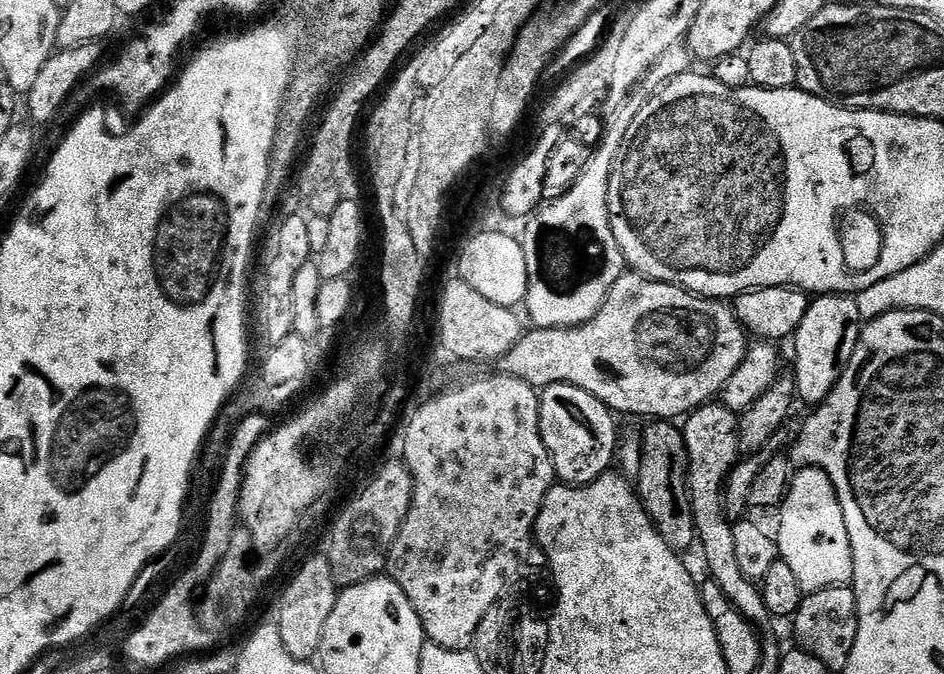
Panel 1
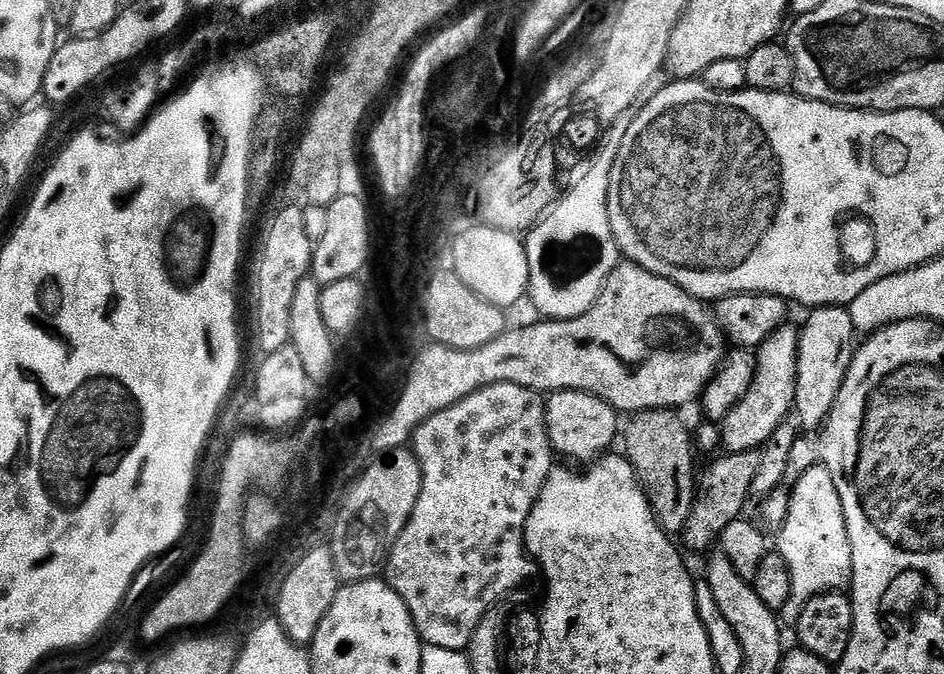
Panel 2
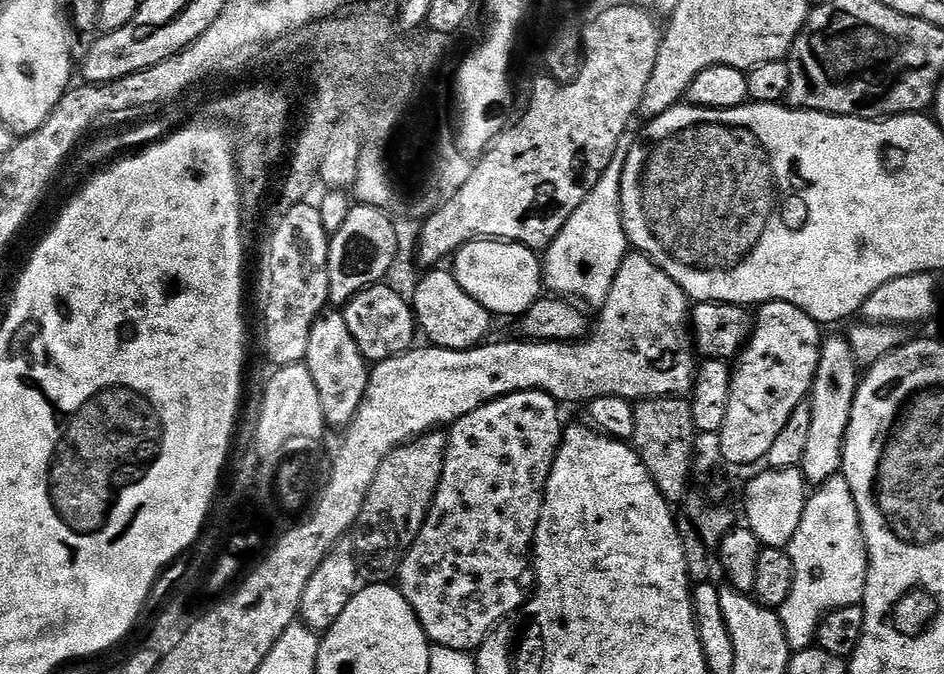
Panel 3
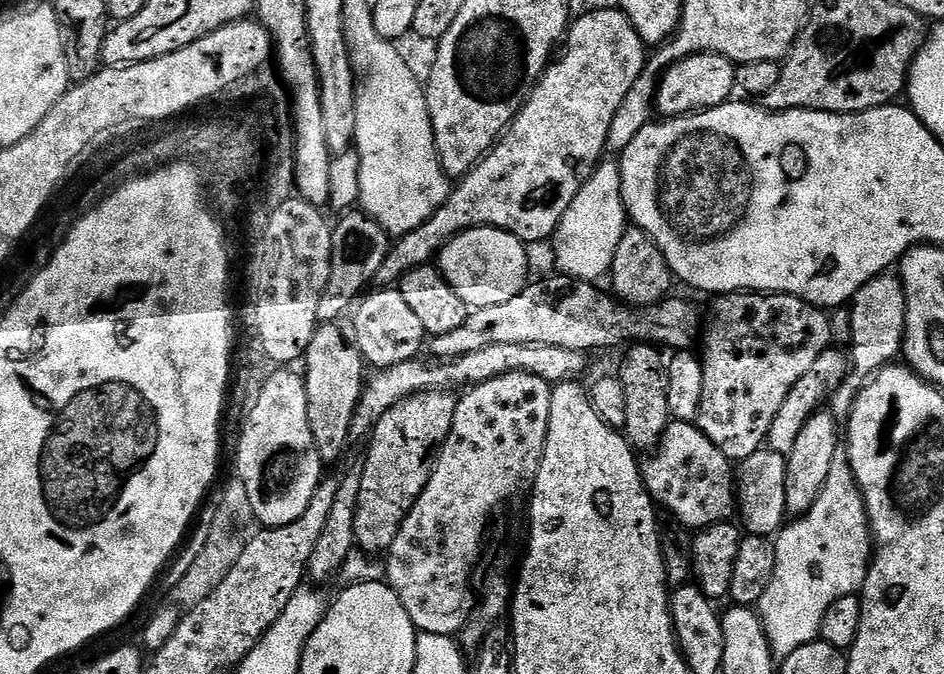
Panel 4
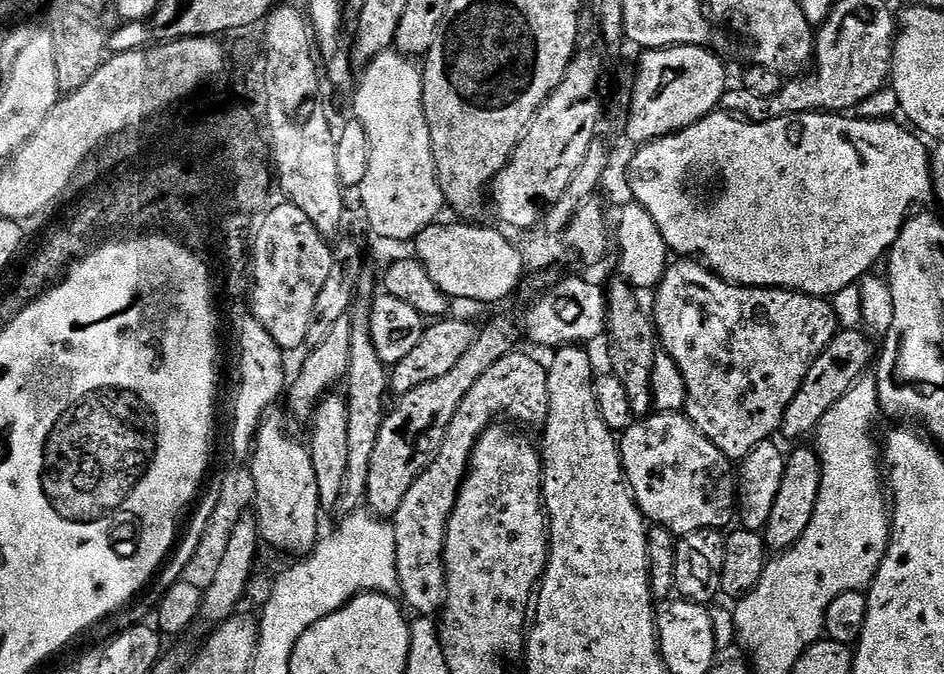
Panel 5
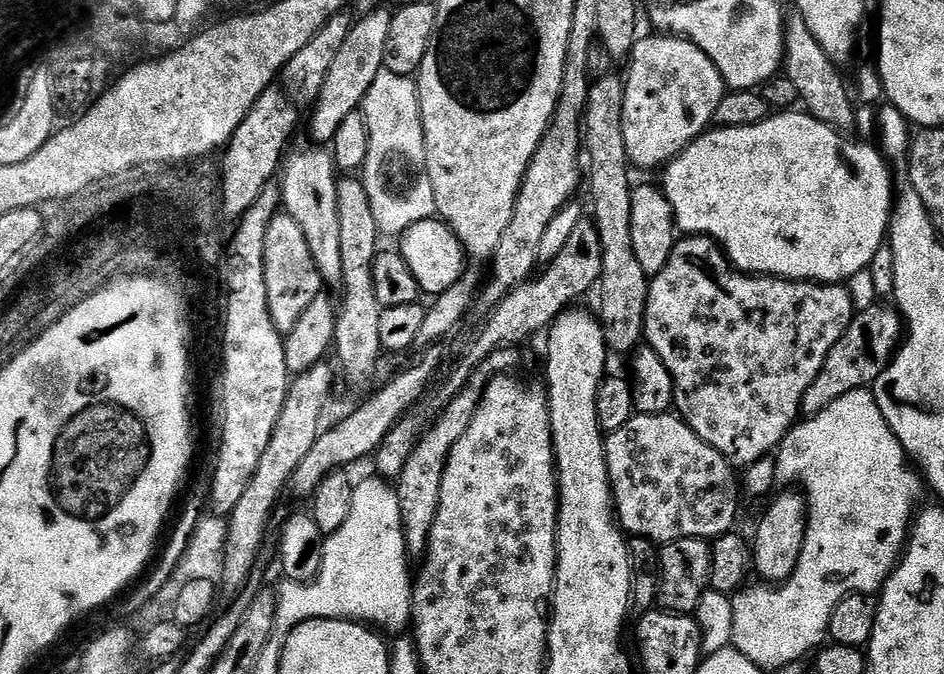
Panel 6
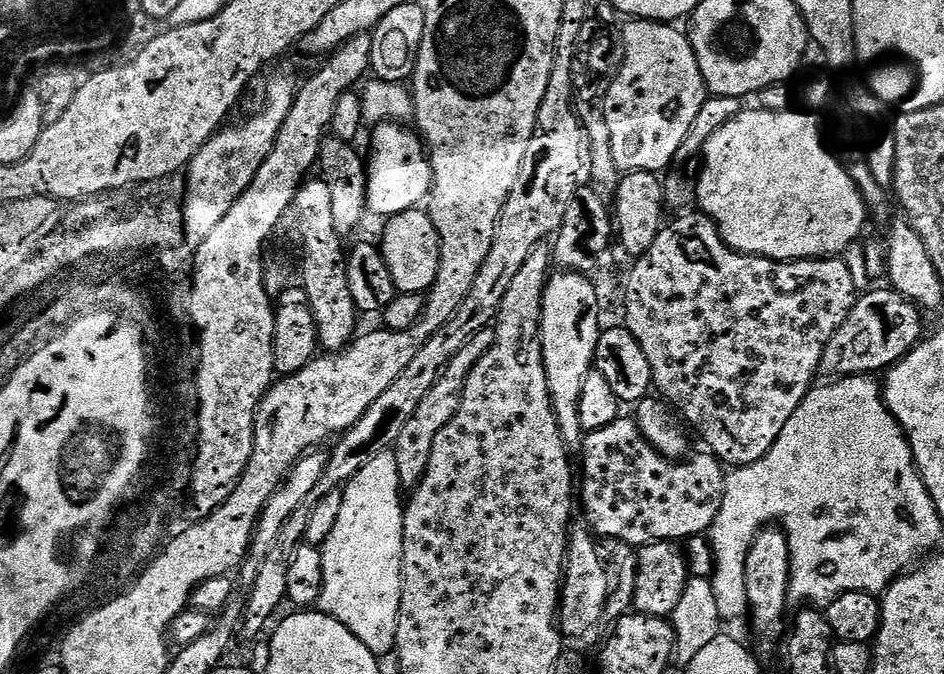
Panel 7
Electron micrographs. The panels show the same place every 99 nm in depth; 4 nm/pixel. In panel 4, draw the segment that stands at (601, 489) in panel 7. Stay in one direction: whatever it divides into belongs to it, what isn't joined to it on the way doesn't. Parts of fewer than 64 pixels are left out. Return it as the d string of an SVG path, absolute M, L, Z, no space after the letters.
M669 423L663 438L649 456L652 457L648 461L645 459L640 466L640 476L646 490L651 494L653 504L663 511L665 508L678 523L685 524L691 530L699 530L731 521L737 515L737 481L734 479L733 461L728 460L726 454L714 446L714 442L710 442L710 438L706 438L706 434L695 423Z

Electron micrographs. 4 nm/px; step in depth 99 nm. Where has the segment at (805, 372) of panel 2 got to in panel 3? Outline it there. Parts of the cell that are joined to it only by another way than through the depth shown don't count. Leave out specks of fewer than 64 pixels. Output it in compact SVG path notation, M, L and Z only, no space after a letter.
M832 336L820 346L820 357L816 362L816 376L812 379L810 395L806 400L808 423L804 429L804 448L801 450L799 469L803 479L812 486L819 486L841 471L841 451L848 426L852 400L858 383L858 361L850 343L840 336Z

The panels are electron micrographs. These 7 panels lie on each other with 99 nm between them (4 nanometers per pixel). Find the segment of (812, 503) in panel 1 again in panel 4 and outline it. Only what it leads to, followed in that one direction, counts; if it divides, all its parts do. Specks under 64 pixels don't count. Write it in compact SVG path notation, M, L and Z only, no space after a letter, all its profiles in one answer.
M837 454L832 463L830 478L816 500L816 505L802 517L793 519L787 526L780 528L774 540L776 565L770 586L762 594L758 605L760 621L768 635L772 654L783 658L794 654L802 646L811 644L820 635L822 618L838 598L857 595L864 587L869 567L874 559L874 537L869 527L867 507L857 488L849 461Z

